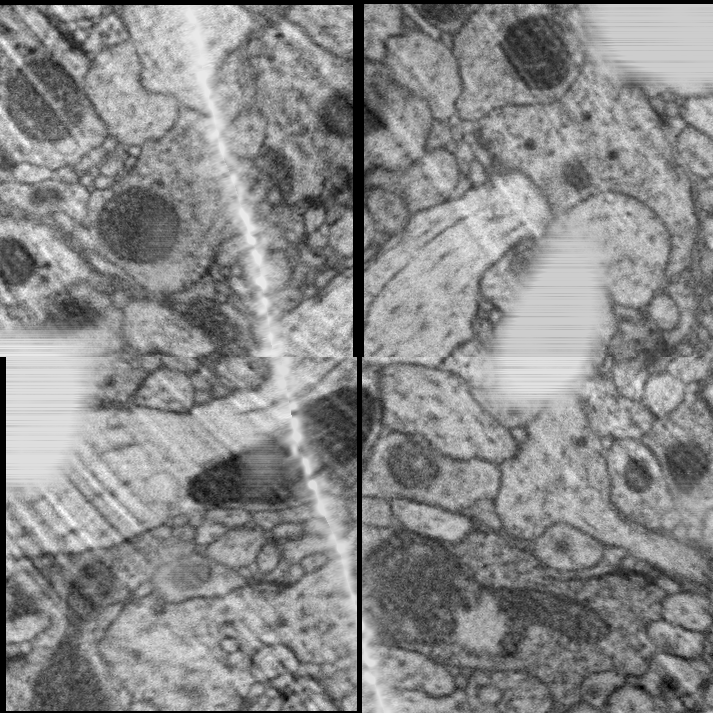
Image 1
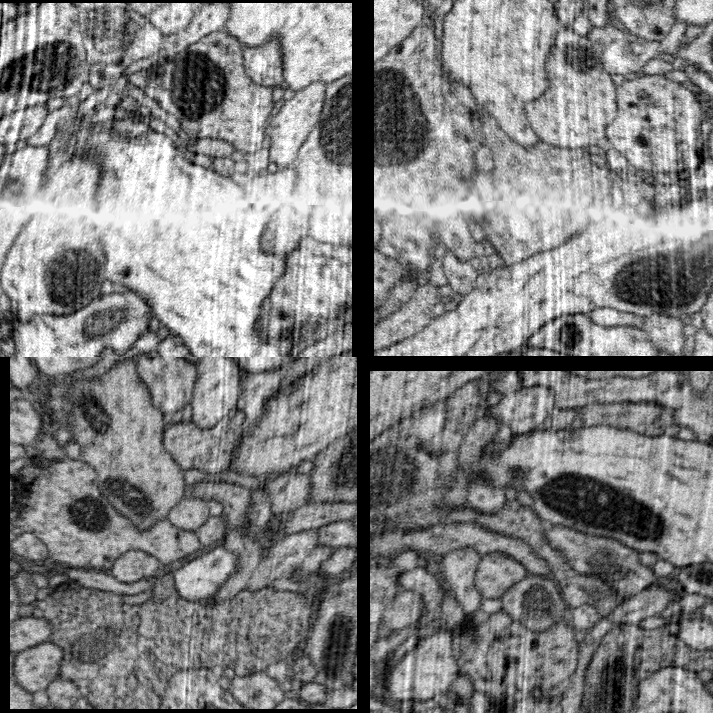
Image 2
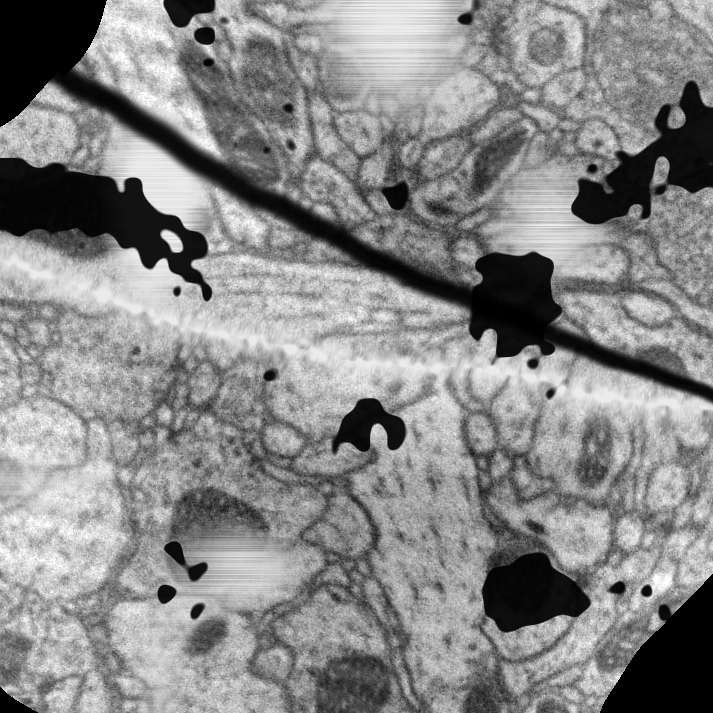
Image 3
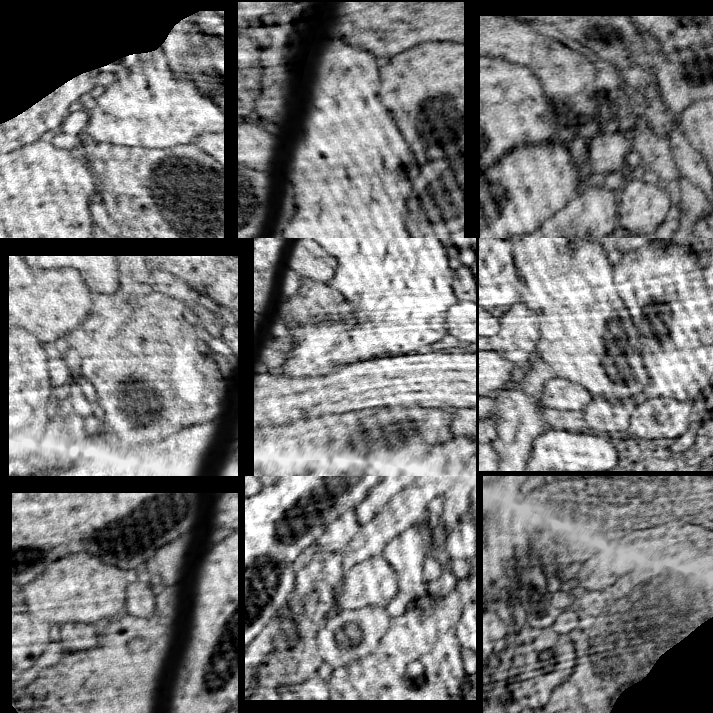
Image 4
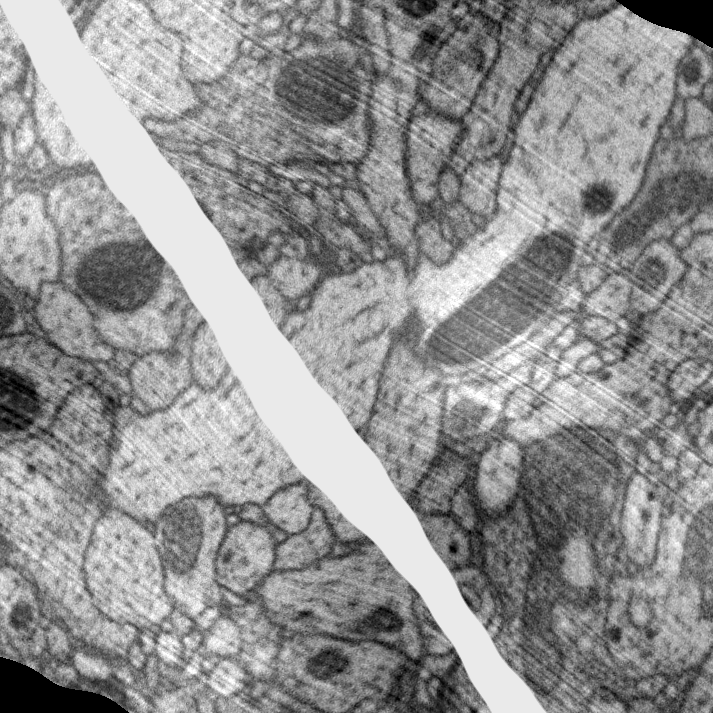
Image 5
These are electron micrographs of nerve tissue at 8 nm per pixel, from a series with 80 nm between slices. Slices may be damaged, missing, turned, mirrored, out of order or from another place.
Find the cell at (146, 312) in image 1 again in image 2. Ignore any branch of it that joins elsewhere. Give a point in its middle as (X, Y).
(576, 336)

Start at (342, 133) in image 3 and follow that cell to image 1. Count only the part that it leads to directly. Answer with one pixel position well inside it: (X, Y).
(237, 548)

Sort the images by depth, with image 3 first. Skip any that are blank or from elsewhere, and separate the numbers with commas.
3, 2, 4, 5, 1

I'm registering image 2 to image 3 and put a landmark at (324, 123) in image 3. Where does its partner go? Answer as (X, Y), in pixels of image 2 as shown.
(534, 564)

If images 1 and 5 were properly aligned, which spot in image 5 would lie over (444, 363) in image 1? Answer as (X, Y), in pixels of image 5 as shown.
(299, 482)

